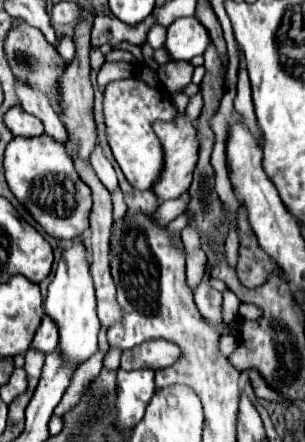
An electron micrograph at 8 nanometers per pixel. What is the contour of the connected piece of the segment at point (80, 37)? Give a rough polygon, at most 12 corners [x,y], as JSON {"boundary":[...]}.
{"boundary":[[88,19],[74,29],[76,55],[62,75],[60,117],[88,161],[92,121]]}

